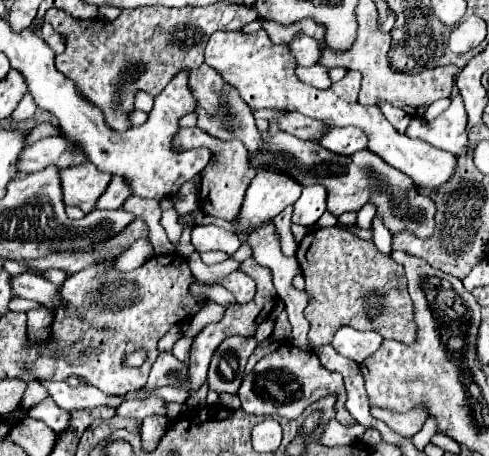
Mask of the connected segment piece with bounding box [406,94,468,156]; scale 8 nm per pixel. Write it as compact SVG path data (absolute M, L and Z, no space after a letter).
M456 94L450 108L430 124L422 124L418 118L414 118L406 134L412 138L422 138L424 142L430 142L432 146L454 156L462 156L462 152L468 152L466 110L462 108L462 96Z

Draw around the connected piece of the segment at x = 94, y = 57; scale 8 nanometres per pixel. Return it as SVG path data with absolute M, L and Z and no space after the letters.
M226 2L196 8L141 6L122 9L122 14L114 22L74 20L58 8L50 8L44 14L44 22L52 24L54 30L66 36L66 50L56 56L56 68L66 78L74 80L80 92L102 108L106 122L120 132L130 128L126 114L134 110L132 100L136 90L158 96L176 72L182 68L194 70L204 64L204 46L212 32L238 30L254 18L254 10Z

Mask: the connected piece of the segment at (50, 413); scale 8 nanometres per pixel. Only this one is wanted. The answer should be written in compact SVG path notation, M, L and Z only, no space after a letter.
M50 396L48 400L42 400L42 404L36 404L28 410L30 418L42 420L48 428L52 428L54 432L62 432L68 428L68 418L70 414L66 410L62 410Z

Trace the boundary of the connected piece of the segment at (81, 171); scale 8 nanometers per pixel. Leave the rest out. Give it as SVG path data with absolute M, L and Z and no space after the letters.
M92 162L60 170L64 206L78 206L86 214L94 210L96 200L106 190L110 174L98 172Z

